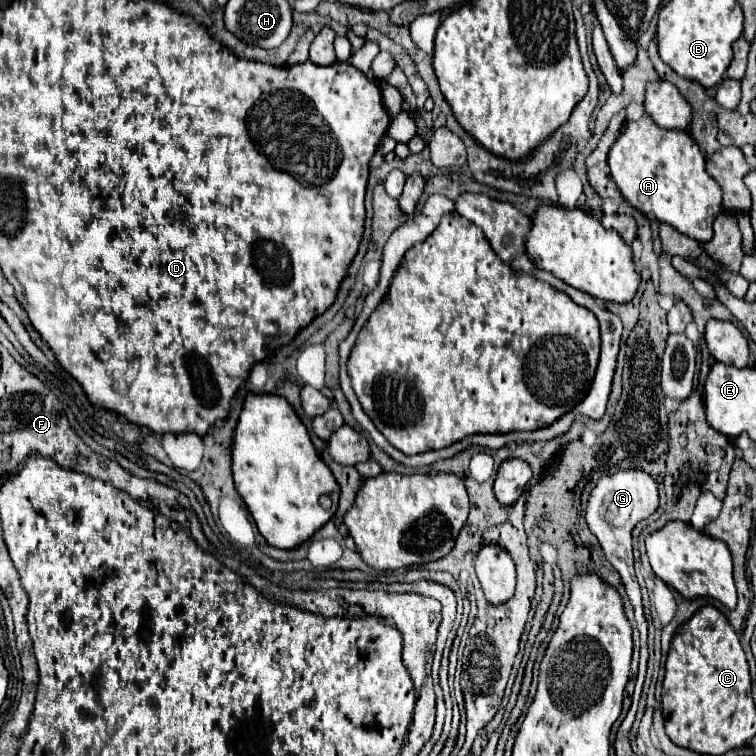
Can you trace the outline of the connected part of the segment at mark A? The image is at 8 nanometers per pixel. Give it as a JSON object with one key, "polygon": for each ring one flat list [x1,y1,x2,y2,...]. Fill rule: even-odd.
{"polygon":[[642,116,636,122,626,122,624,132,614,142,608,152,610,176,620,188,622,196,640,212,656,216,658,222,670,224,678,232,684,232,692,240,706,244,712,240,712,222,722,212,722,190,720,184,706,172,704,168,704,154,700,152,698,144,690,138,684,130,662,130,658,128,648,116]]}

